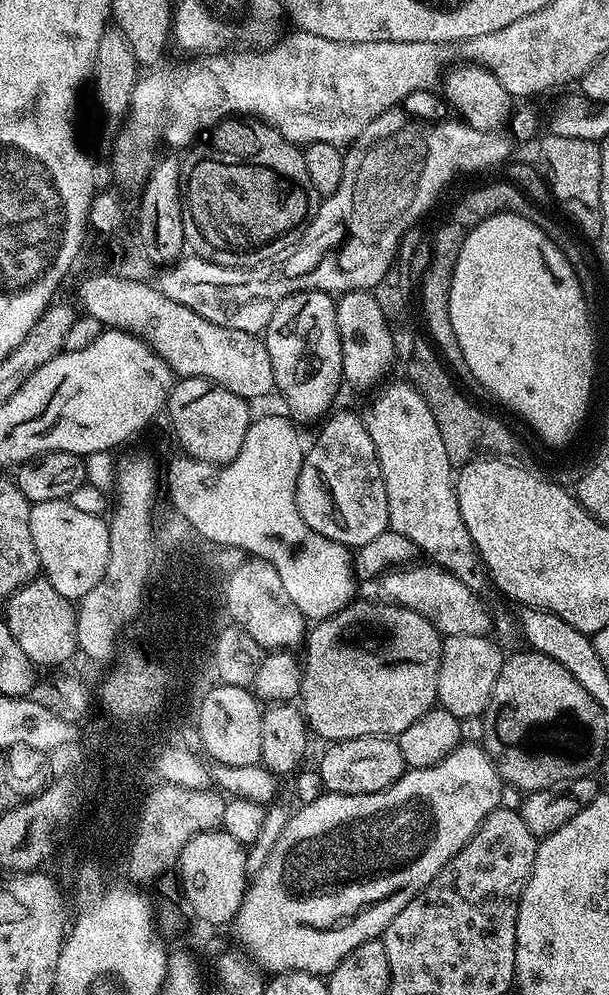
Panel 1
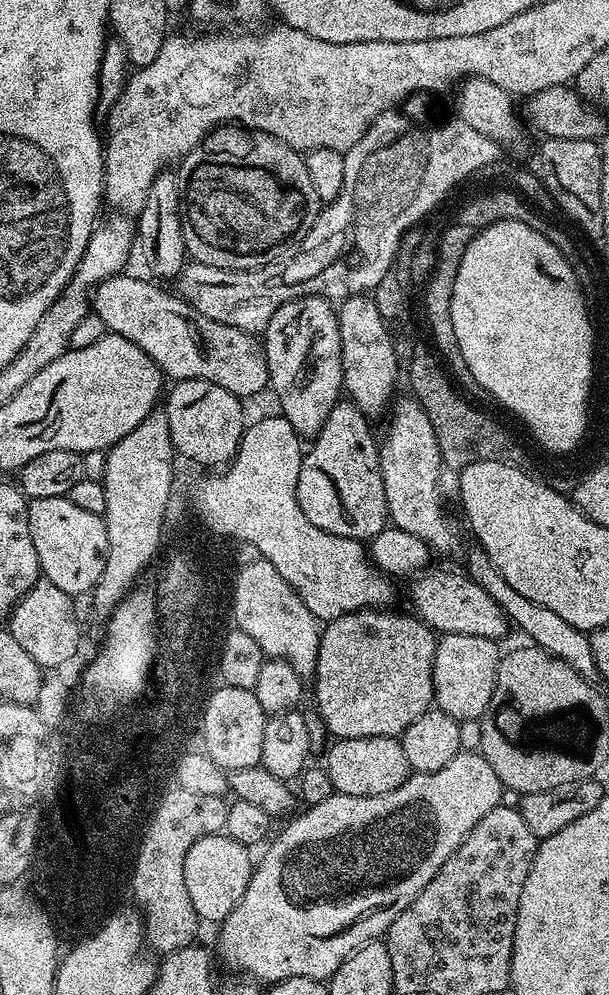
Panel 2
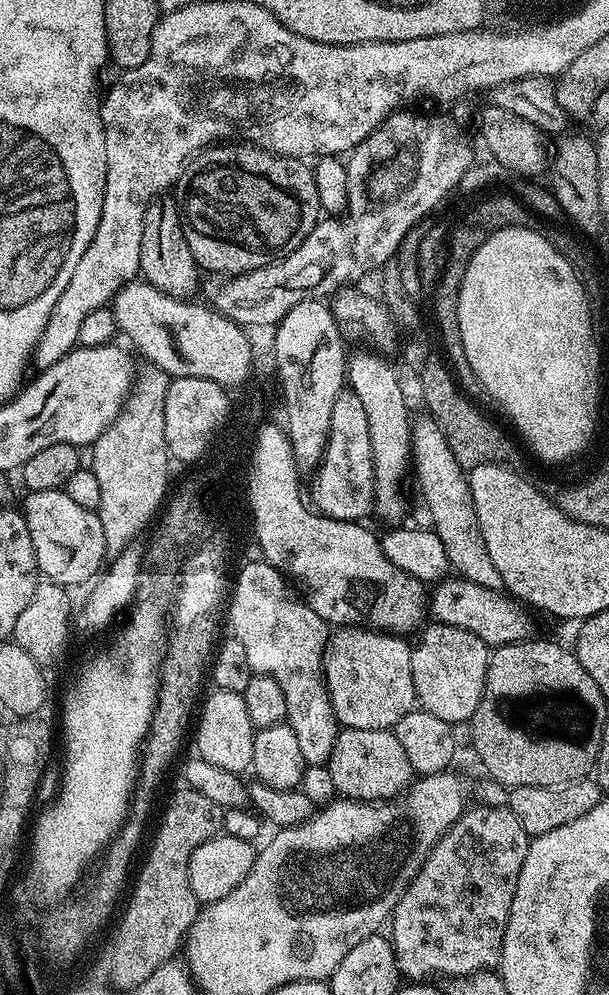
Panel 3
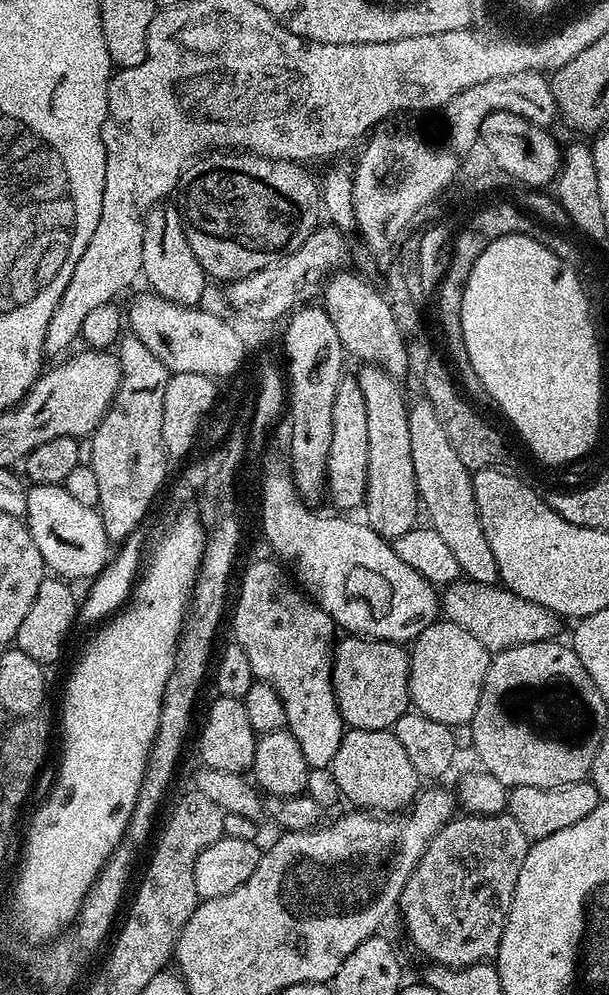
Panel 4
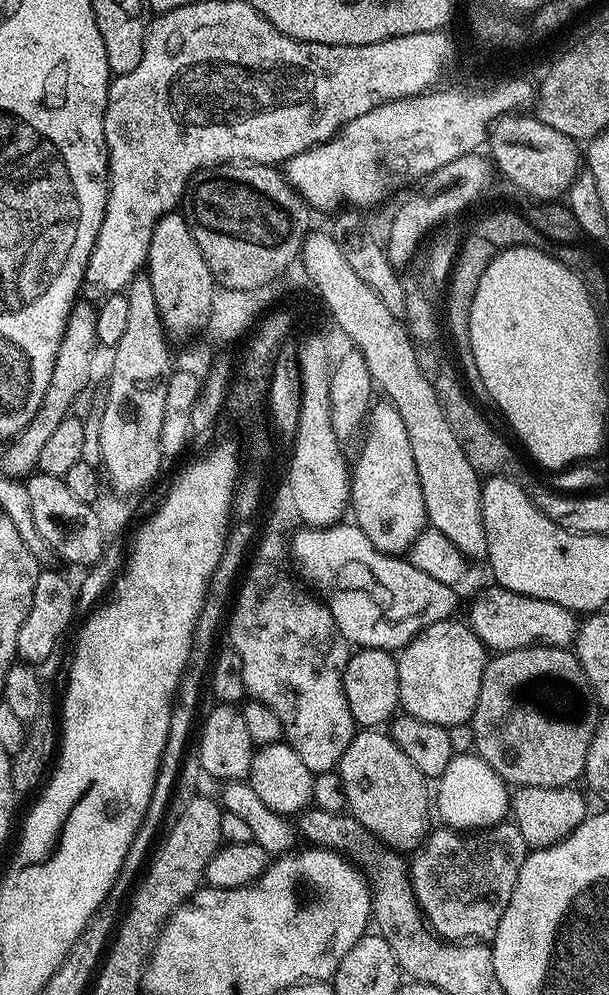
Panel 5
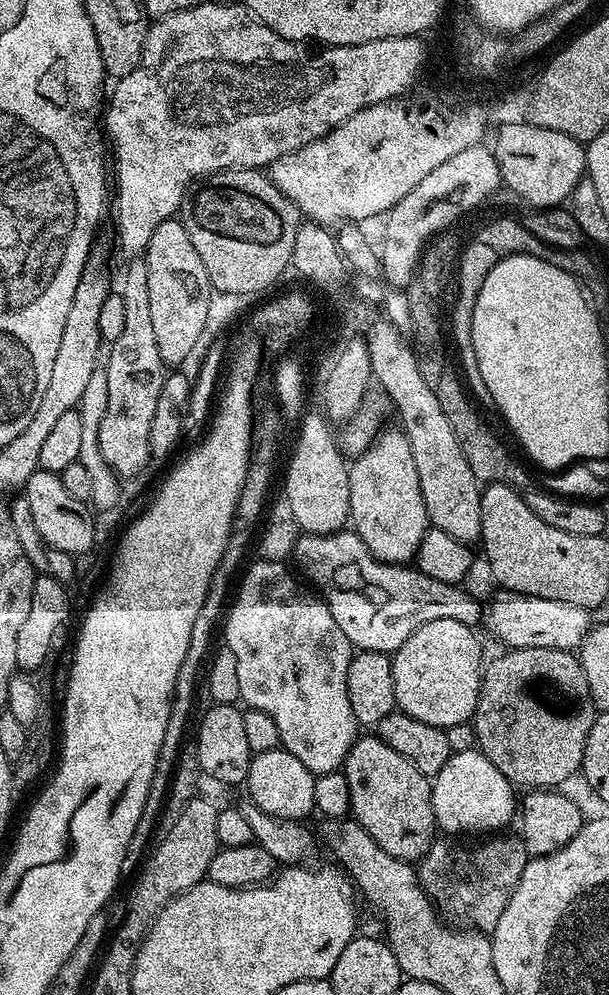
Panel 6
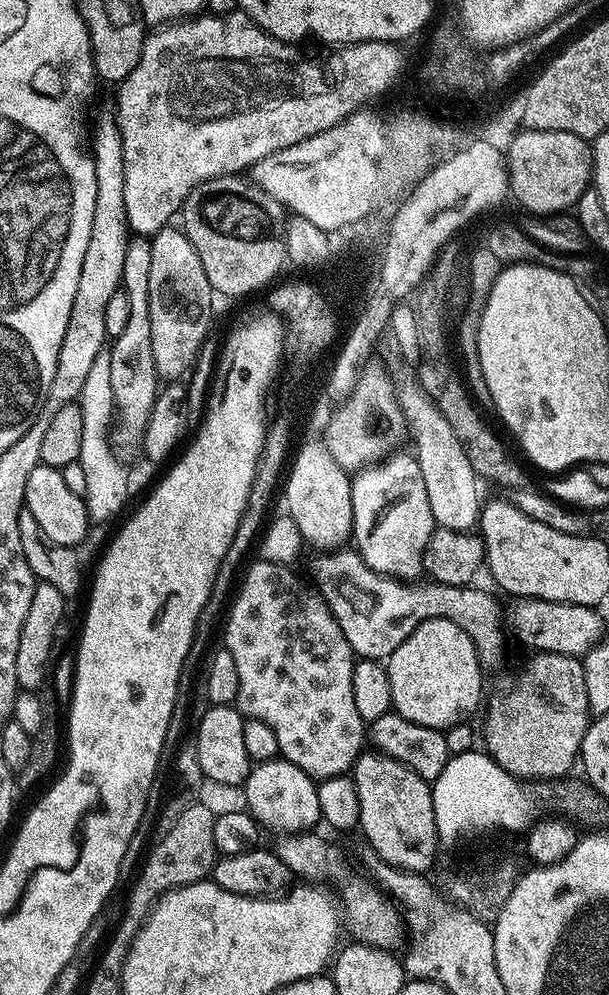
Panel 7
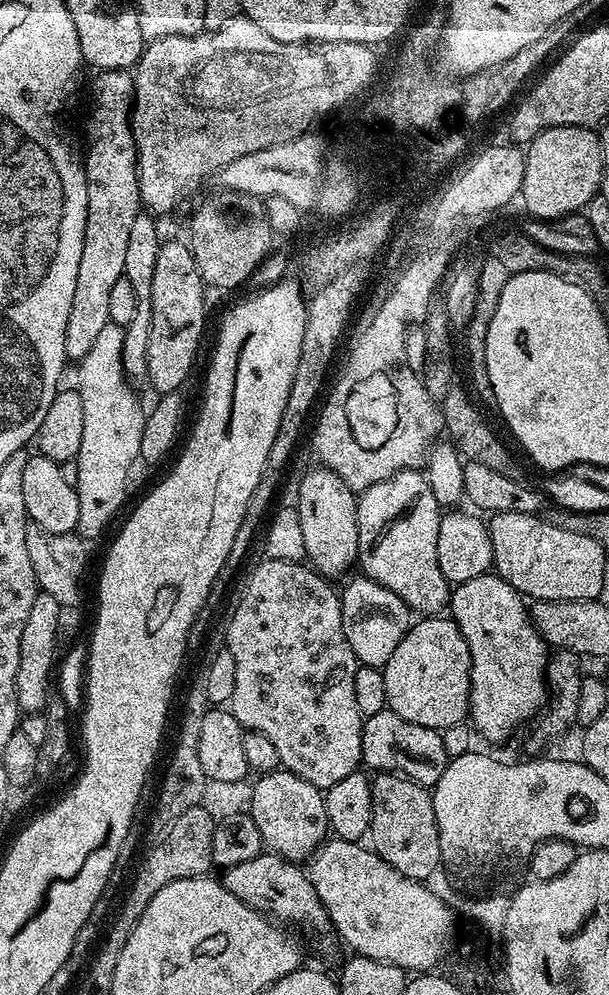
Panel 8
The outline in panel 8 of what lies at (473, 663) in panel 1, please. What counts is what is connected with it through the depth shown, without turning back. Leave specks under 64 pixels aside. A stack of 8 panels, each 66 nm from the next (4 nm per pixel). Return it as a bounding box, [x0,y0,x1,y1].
[382,614,472,730]

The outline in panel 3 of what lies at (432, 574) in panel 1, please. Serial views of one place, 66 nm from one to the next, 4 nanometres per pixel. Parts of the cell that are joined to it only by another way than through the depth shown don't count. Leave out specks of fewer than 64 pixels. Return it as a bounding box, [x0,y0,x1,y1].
[430,578,529,646]

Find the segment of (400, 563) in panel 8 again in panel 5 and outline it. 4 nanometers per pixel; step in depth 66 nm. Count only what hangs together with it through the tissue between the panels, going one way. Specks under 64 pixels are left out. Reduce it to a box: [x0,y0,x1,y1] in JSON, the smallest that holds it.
[350,398,428,554]

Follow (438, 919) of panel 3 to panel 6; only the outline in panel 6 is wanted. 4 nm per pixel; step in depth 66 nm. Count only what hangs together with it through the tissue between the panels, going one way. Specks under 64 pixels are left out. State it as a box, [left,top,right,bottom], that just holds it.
[418,834,530,934]

